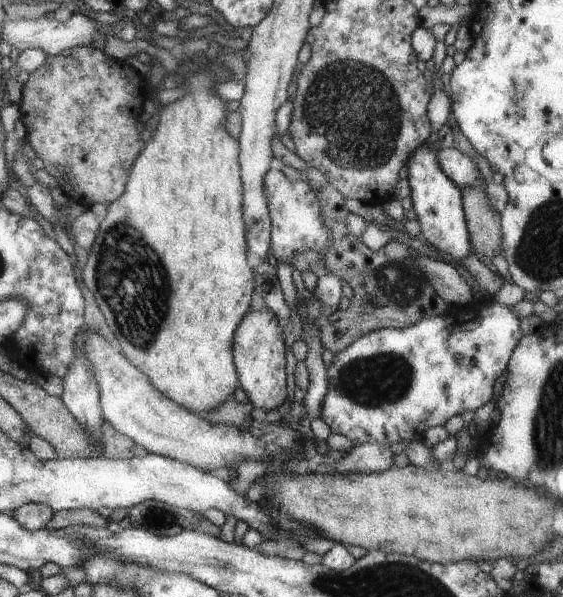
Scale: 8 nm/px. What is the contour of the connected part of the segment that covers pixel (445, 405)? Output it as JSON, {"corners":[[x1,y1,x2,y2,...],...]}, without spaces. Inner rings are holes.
{"corners":[[490,301,490,304,484,304,470,316,470,306,466,308,448,306,444,314,422,318,410,326,403,329,395,328,375,328,370,329,362,338,357,338,352,344,349,344,344,350,334,355,332,364,326,369,326,378,328,378,328,390,322,398,322,408,320,408,320,417,328,425,332,433,346,436,355,444,378,442,381,444,394,444,394,442,407,442,415,440,416,434,422,434,427,428,443,426,450,416,461,414,466,410,474,412,476,408,482,406,492,398,492,388,498,376,506,370,511,352,514,350,518,339,521,337,520,328,518,328,518,318,514,316,511,307,498,302]]}

